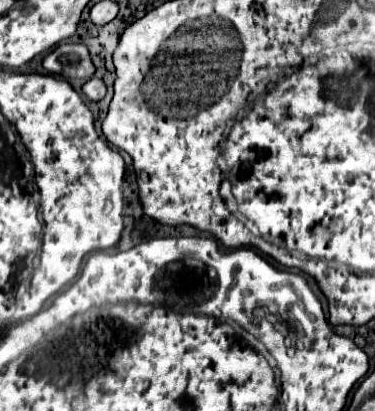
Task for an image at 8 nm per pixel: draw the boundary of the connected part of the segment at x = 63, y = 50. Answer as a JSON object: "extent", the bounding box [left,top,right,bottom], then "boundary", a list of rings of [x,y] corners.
{"extent":[43,44,95,78],"boundary":[[[59,44],[43,58],[43,68],[49,74],[69,78],[91,78],[95,66],[83,44]]]}

